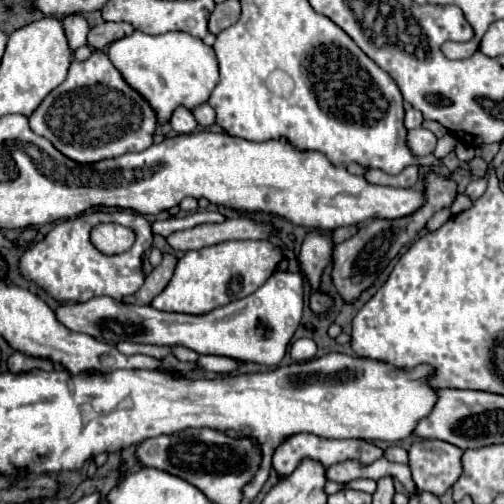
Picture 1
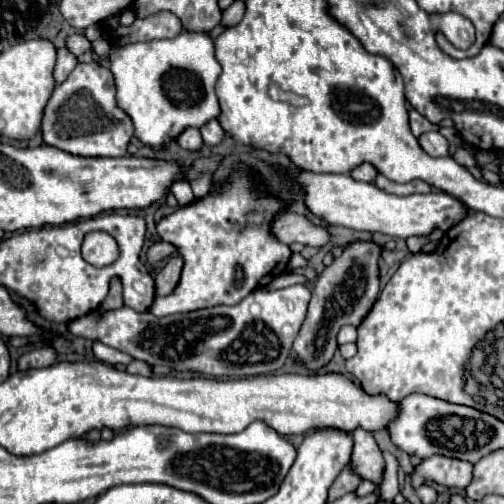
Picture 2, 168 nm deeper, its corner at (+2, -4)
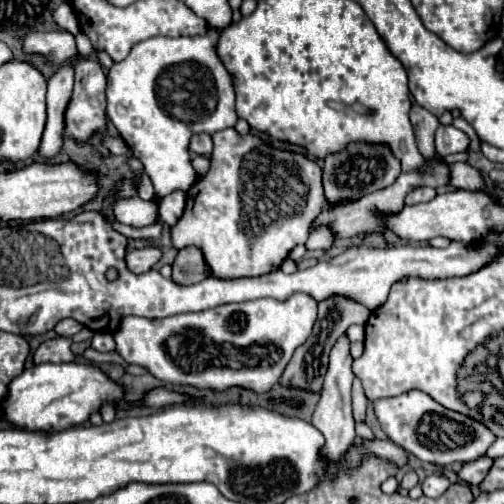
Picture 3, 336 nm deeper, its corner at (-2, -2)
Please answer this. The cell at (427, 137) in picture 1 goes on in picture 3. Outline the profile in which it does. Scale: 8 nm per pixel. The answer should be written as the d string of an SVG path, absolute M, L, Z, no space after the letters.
M438 126L436 130L436 152L440 158L456 152L466 152L470 138L454 126Z

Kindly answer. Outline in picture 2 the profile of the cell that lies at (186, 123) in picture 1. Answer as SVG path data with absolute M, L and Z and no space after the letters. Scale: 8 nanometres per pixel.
M186 128L178 138L176 142L186 148L186 150L200 150L202 146L202 138L200 138L200 130L198 128Z

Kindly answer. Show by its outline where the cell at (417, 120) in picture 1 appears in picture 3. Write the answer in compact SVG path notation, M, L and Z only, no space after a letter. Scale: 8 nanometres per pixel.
M412 104L410 108L410 122L414 126L416 132L416 144L420 154L424 156L424 160L432 160L436 158L436 148L434 148L434 132L440 126L438 118L434 114L430 114L426 108Z

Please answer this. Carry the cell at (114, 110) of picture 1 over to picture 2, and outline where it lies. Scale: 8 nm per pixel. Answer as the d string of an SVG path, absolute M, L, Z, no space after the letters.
M96 60L78 64L70 76L54 88L44 108L40 134L46 144L74 156L126 156L134 136L134 122L116 102L114 74Z

